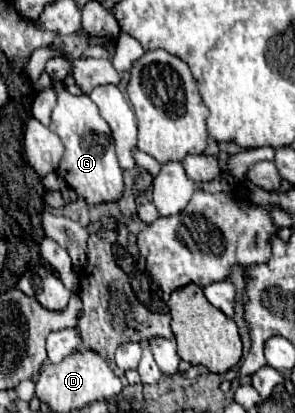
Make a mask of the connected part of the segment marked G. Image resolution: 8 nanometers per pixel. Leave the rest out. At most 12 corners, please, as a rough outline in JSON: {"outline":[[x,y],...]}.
{"outline":[[57,86],[59,176],[87,202],[117,200],[123,170],[97,104]]}

